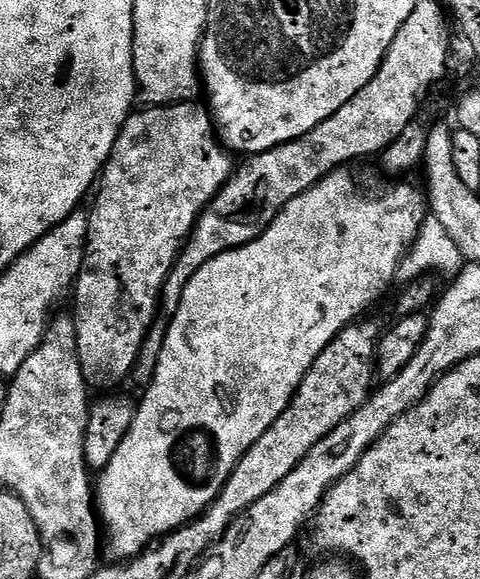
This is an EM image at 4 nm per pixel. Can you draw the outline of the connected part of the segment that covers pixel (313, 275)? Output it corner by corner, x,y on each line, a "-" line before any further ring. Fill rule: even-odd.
347,167
336,169
331,172
326,178
322,178
313,188
306,190
302,194
298,194
298,198
294,198
294,202
290,202
283,208
282,211
274,218
274,222
270,222
270,226
263,234
256,240
250,241
248,244
243,244
240,248
235,248
229,252
223,252
218,254
218,258
214,258
210,262
206,262
206,266
202,266
202,270
198,270
198,274
194,274
194,278
190,278
190,282
186,286
186,294
182,294
182,306
178,310
178,314
171,317
168,333
166,334
166,342
162,346
162,354
158,358
158,370
154,374
152,383
147,385
143,389
144,397
138,400
135,405
135,416
133,418
133,424
126,432
126,436
122,438
122,442
118,445
118,450
115,450
114,456
110,458
110,462
103,468
103,471
99,473
98,478
94,484
94,504
98,509
98,520
102,525
102,536
106,541
106,556
107,559
112,562
127,562
135,560
141,552
152,547
153,544
161,541
164,537
170,535
172,532
177,532
184,525
188,524
192,520
196,520
201,514
208,509
218,498
218,494
226,486
226,482
230,478
230,474
234,470
234,466
242,458
242,454
246,454
246,450
250,450
250,446
254,446
254,442
258,442
258,438
262,438
262,434
266,434
266,430
270,430
270,426
274,426
274,422
278,422
278,418
286,410
286,406
294,398
294,394
298,390
298,386
302,382
302,378
306,378
306,374
310,370
310,366
314,366
314,362
318,358
318,354
322,354
322,350
326,350
326,346
330,346
330,342
338,333
344,328
347,328
349,324
359,321
361,317
365,315
364,312
388,287
392,284
392,279
397,279
400,263
404,261
404,253
411,248
412,243
418,238
418,230
426,219
426,196
423,191
420,192
412,184
400,184
404,182
396,182
393,188
376,188
372,193
367,196
364,193
362,185
356,181
356,176

